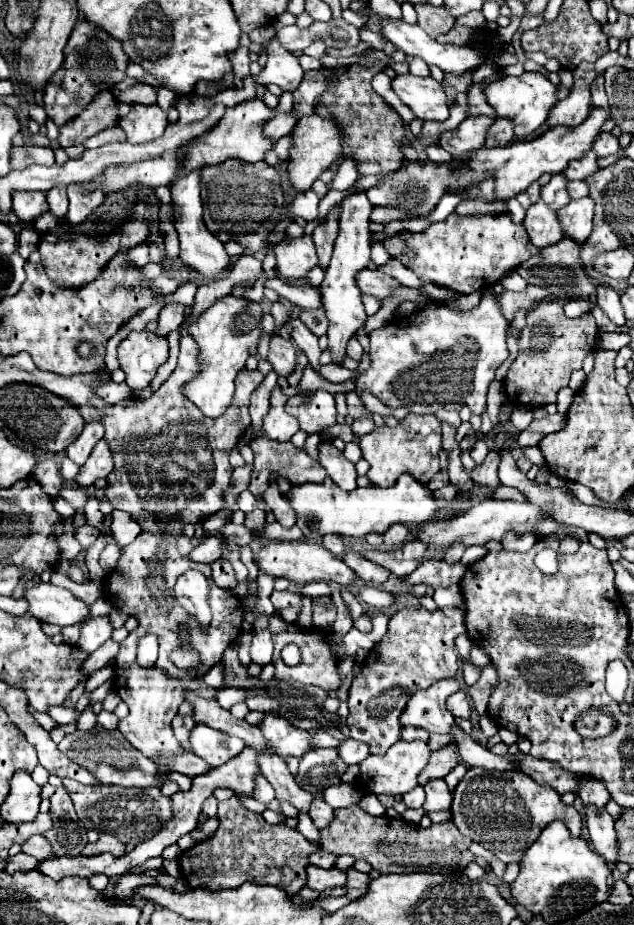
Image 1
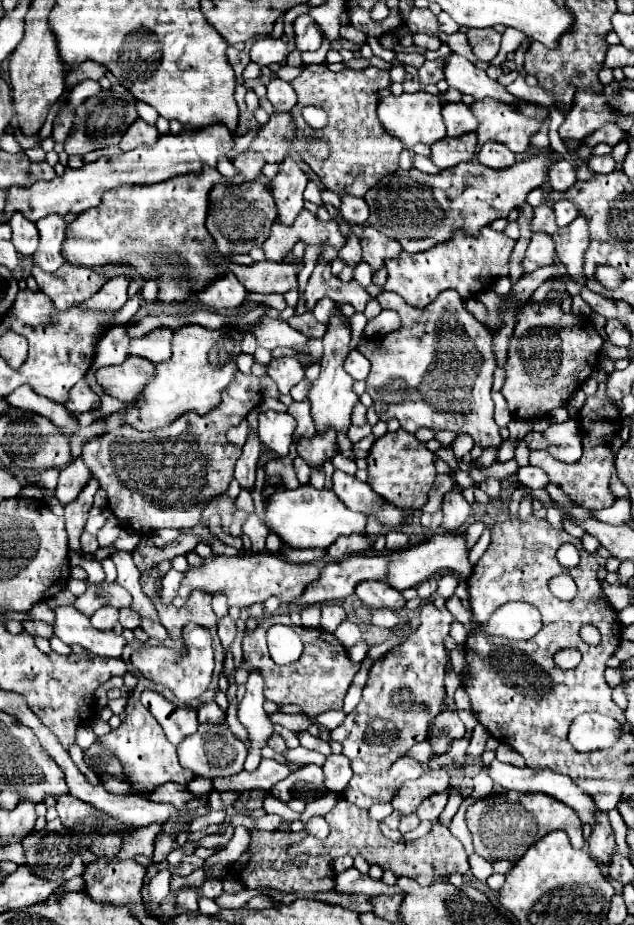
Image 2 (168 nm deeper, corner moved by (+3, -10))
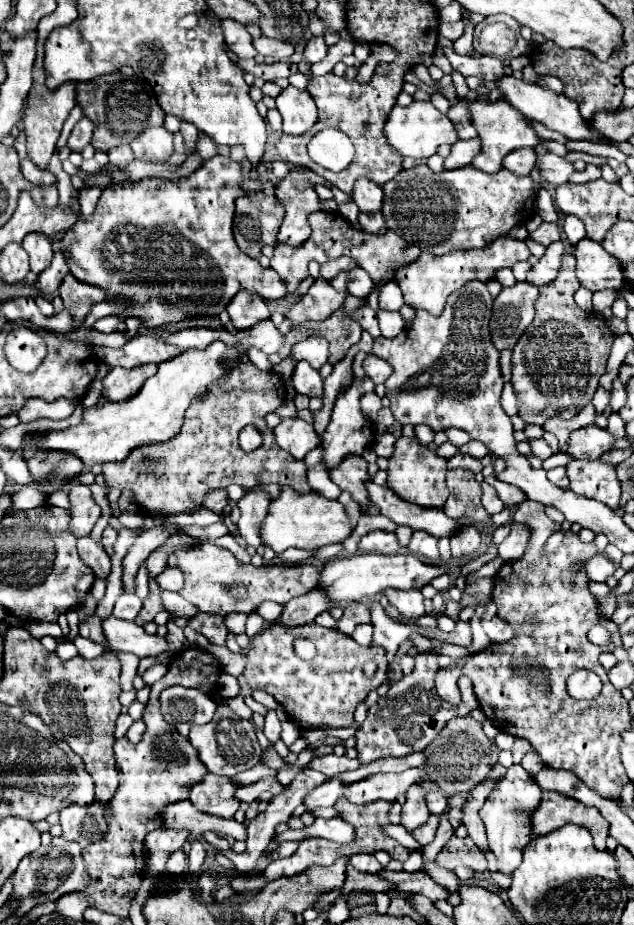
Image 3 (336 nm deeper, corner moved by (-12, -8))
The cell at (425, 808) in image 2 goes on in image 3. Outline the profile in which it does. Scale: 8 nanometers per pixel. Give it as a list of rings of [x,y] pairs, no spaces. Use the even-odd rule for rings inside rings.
[[[430,791],[426,795],[426,803],[428,803],[430,813],[434,813],[434,815],[442,815],[448,809],[448,799],[444,797],[442,791]]]

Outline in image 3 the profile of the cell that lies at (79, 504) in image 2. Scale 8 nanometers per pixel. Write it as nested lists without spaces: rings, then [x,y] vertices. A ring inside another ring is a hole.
[[[92,537],[78,539],[78,553],[84,565],[88,565],[98,579],[106,579],[110,575],[110,555],[104,551],[102,545],[94,543]]]

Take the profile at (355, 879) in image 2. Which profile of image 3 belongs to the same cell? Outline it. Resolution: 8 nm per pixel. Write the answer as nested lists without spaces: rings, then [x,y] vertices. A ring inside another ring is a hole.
[[[384,871],[380,873],[384,879],[392,881],[396,885],[398,891],[404,893],[420,893],[426,895],[430,901],[438,901],[438,899],[446,899],[450,895],[450,891],[444,885],[438,885],[436,881],[432,881],[432,877],[424,871],[416,871],[416,873],[392,873],[392,871]]]

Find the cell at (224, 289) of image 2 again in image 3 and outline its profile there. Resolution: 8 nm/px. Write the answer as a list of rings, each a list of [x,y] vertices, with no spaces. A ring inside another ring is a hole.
[[[240,291],[230,303],[228,303],[228,315],[236,329],[250,329],[256,325],[256,321],[270,319],[268,305],[250,291]]]

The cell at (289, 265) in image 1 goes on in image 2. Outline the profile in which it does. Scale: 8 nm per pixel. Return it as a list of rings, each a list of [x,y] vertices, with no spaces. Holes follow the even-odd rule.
[[[243,151],[237,155],[235,163],[239,169],[239,175],[233,179],[225,179],[219,175],[217,169],[205,167],[201,175],[181,175],[177,179],[169,179],[165,183],[157,185],[123,185],[115,191],[105,193],[99,207],[91,207],[89,211],[81,213],[73,223],[67,227],[67,239],[63,243],[63,257],[73,265],[85,265],[85,267],[101,267],[107,263],[123,263],[131,265],[135,269],[137,277],[143,279],[157,279],[159,281],[159,299],[161,301],[185,301],[189,293],[201,291],[209,281],[223,275],[225,271],[233,271],[237,279],[245,285],[251,293],[287,293],[289,289],[297,287],[297,273],[301,269],[301,263],[297,261],[261,261],[253,263],[251,267],[233,265],[225,257],[221,257],[215,249],[215,243],[211,235],[205,229],[205,217],[207,217],[207,195],[213,187],[213,183],[243,183],[243,181],[255,181],[261,175],[261,169],[265,165],[263,153],[259,151]]]

